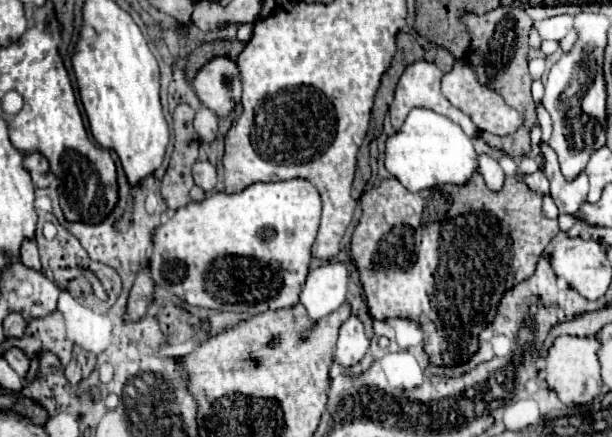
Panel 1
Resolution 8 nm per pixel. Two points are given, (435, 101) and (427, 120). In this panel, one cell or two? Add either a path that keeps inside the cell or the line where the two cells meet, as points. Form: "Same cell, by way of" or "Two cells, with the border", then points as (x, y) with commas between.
Two cells, with the border (395, 133), (401, 130), (408, 114), (414, 108), (425, 108), (450, 118), (452, 122), (455, 122), (462, 128), (468, 138), (475, 141)

